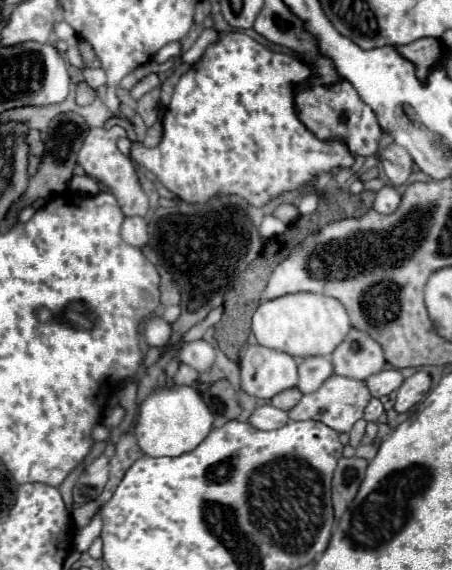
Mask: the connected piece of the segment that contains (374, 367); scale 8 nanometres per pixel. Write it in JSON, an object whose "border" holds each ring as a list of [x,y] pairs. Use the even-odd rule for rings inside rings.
{"border":[[[351,329],[345,341],[333,353],[335,373],[361,381],[383,371],[385,363],[381,345],[369,333],[359,329]]]}

